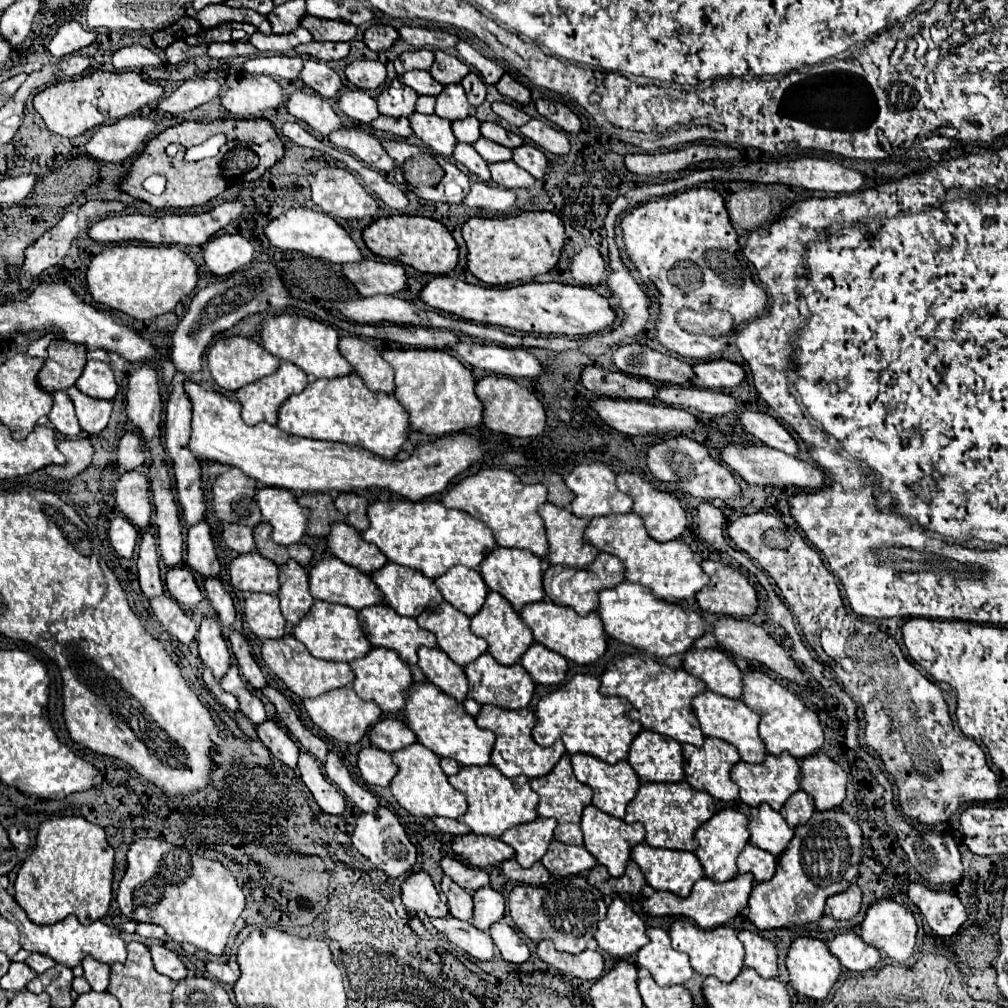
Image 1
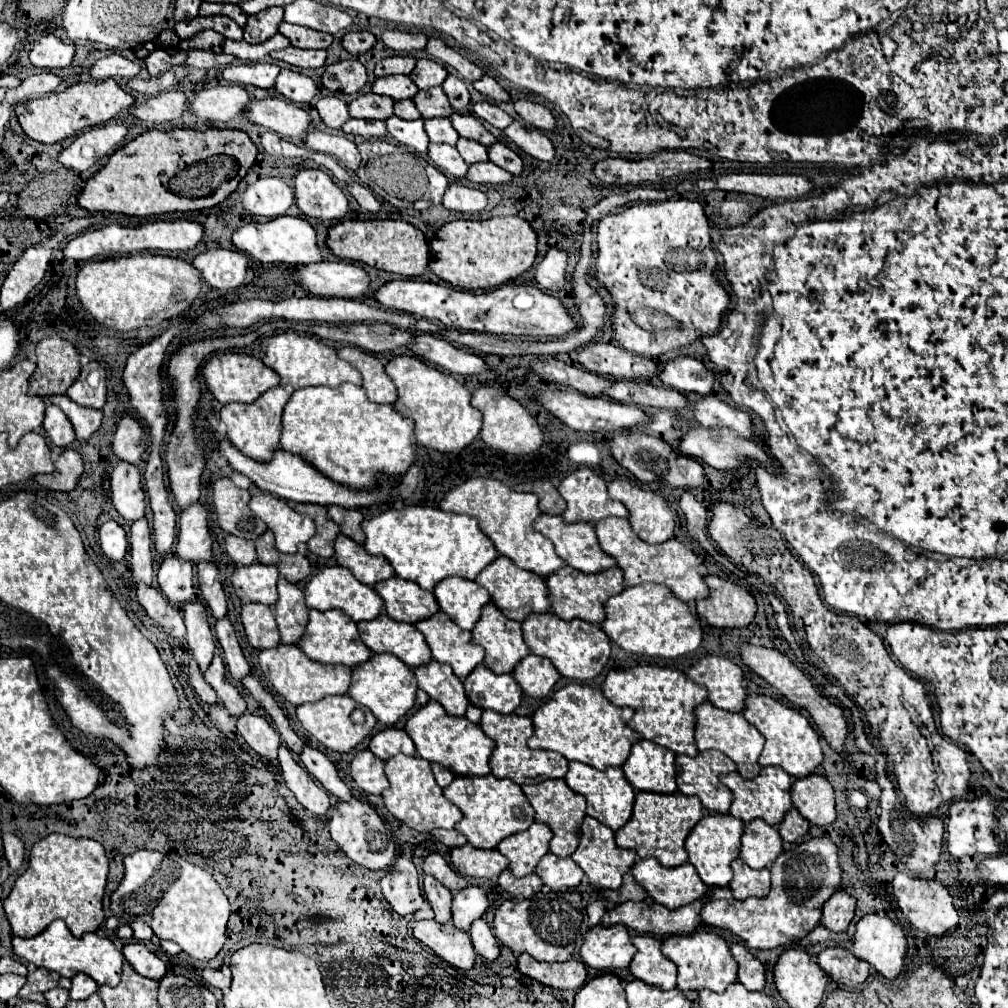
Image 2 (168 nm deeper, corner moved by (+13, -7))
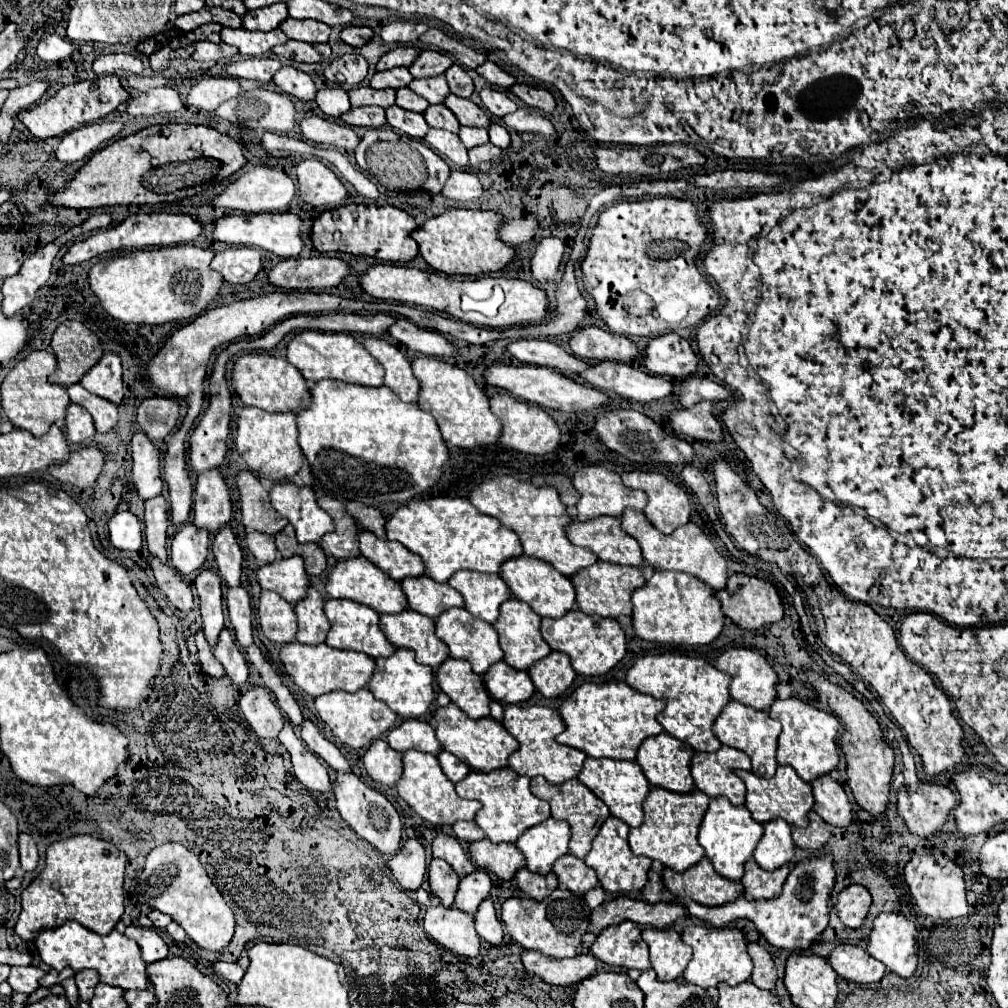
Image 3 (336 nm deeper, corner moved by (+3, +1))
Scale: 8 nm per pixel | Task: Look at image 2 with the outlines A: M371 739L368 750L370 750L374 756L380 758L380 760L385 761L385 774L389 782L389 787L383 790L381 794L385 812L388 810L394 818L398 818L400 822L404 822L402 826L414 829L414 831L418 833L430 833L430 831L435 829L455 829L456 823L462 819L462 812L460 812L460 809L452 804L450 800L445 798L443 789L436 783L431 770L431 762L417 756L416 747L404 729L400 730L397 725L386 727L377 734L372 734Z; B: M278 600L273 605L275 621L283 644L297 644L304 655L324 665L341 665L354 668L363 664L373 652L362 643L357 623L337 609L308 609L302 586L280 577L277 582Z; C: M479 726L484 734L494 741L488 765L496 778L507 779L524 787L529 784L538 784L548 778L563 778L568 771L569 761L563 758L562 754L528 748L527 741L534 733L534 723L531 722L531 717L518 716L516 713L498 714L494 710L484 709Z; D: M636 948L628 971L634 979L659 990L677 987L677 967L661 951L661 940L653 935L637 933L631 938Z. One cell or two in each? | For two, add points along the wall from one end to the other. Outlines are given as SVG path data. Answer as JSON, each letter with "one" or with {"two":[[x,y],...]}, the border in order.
{"A":{"two":[[416,755],[396,754],[385,761]]},"B":{"two":[[309,609],[307,622],[297,643]]},"C":"one","D":"one"}

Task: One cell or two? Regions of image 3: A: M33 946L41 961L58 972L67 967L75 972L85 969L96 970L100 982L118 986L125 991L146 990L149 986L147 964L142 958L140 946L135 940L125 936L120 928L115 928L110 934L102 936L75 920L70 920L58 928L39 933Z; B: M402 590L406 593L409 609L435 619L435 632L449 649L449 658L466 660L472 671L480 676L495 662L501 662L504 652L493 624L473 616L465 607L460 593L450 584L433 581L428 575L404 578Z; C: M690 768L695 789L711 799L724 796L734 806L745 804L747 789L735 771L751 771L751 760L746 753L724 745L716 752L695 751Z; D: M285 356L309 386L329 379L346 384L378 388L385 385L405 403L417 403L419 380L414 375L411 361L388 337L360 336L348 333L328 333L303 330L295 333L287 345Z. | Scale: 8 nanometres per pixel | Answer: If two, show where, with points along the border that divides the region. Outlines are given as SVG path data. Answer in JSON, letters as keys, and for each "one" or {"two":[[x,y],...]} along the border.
{"A":"one","B":{"two":[[464,607],[448,608],[435,619]]},"C":"one","D":{"two":[[361,338],[360,341],[365,349],[383,367],[384,384]]}}

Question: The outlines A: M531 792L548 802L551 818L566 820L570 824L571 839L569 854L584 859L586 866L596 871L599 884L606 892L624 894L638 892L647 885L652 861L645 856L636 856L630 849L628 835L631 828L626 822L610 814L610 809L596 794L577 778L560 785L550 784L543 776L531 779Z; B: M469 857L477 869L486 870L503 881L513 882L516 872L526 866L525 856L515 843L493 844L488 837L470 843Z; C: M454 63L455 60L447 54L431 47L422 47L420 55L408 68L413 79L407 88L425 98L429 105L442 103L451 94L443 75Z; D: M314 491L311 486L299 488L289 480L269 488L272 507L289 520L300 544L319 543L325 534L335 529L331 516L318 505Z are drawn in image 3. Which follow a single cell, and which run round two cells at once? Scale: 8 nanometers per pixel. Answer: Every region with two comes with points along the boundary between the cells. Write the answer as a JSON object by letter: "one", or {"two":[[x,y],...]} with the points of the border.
{"A":{"two":[[610,814],[597,831],[584,859]]},"B":"one","C":{"two":[[442,75],[440,73],[430,77],[413,79]]},"D":"one"}

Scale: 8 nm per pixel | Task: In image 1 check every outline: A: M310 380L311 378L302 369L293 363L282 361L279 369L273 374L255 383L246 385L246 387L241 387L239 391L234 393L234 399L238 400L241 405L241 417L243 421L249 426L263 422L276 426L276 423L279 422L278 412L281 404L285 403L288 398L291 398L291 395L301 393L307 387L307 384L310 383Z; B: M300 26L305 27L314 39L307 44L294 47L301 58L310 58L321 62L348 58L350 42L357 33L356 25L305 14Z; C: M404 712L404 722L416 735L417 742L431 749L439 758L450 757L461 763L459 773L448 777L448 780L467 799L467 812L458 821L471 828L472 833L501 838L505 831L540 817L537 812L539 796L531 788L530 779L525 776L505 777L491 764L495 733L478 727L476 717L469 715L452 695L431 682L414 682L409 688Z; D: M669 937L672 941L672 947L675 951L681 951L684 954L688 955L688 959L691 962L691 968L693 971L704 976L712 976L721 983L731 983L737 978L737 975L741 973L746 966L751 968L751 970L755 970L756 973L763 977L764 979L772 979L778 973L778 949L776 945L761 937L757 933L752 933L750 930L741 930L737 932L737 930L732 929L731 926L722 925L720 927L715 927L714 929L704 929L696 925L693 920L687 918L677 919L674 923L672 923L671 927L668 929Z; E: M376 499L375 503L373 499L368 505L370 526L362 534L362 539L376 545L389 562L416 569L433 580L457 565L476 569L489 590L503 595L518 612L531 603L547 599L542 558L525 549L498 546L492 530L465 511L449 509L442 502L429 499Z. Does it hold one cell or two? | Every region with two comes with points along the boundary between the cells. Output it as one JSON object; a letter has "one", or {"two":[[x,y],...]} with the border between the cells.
{"A":"one","B":{"two":[[313,40],[331,41],[349,42]]},"C":{"two":[[490,764],[476,765],[462,766]]},"D":{"two":[[738,932],[737,938],[743,947],[745,966]]},"E":{"two":[[498,546],[482,559],[479,570]]}}

